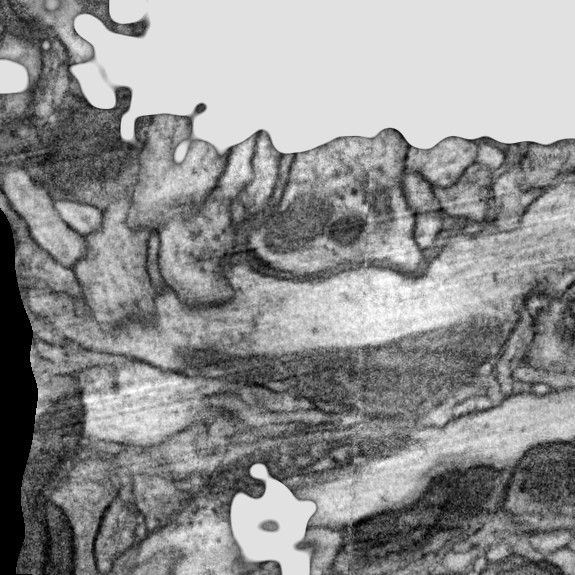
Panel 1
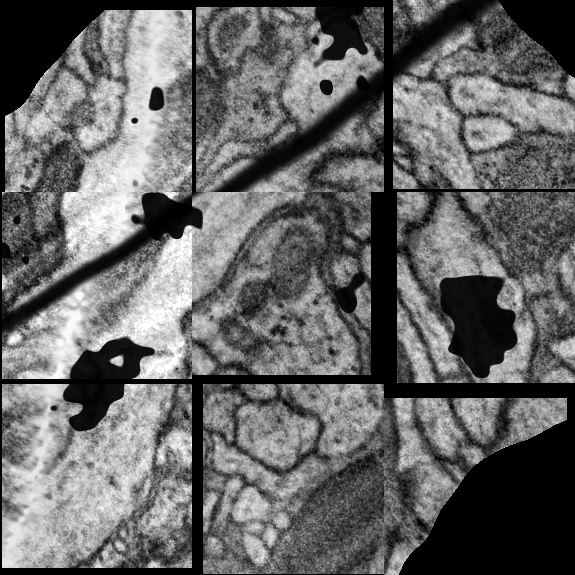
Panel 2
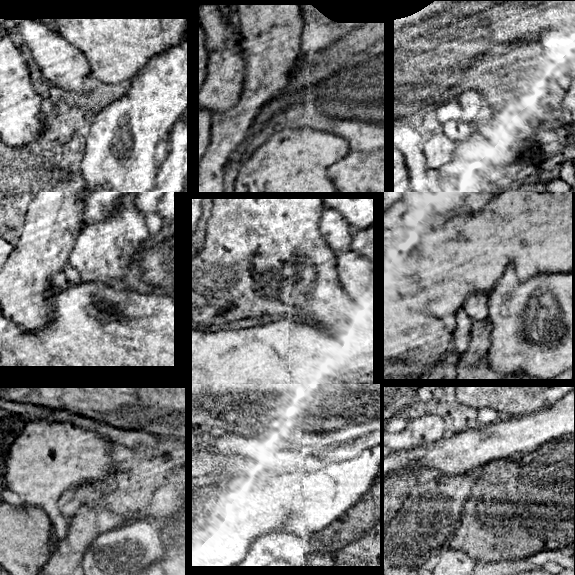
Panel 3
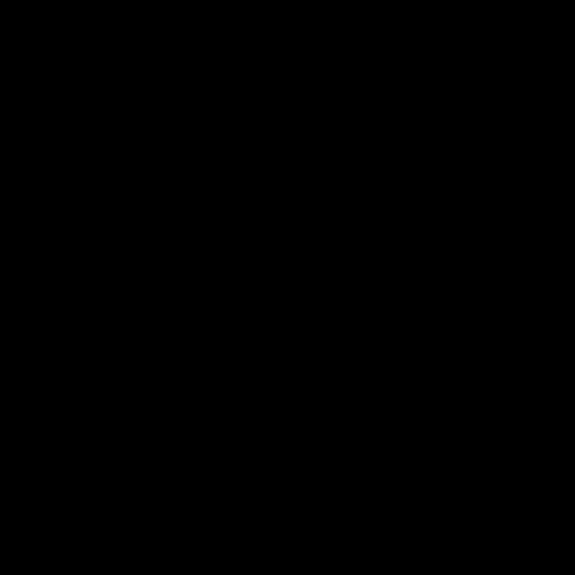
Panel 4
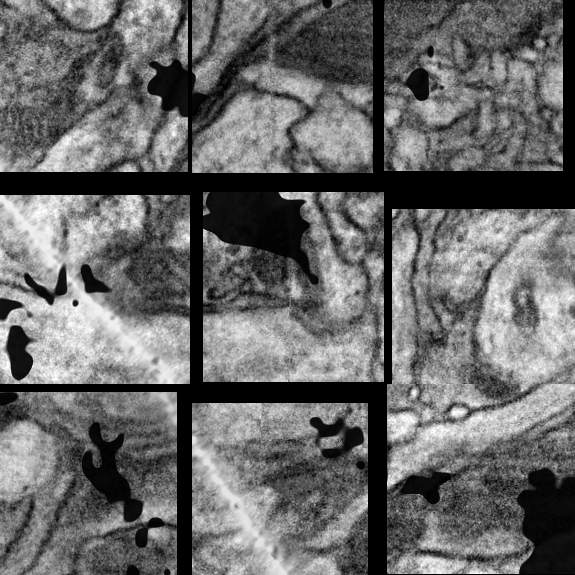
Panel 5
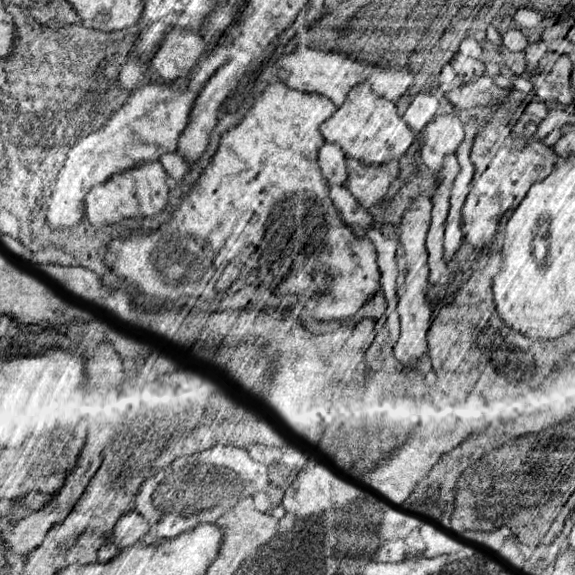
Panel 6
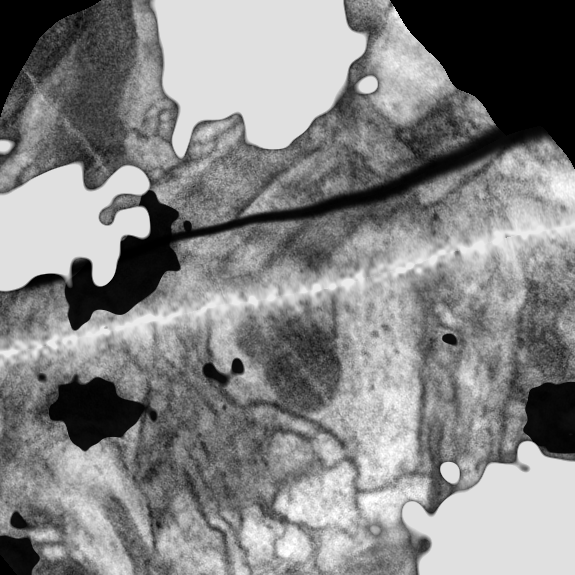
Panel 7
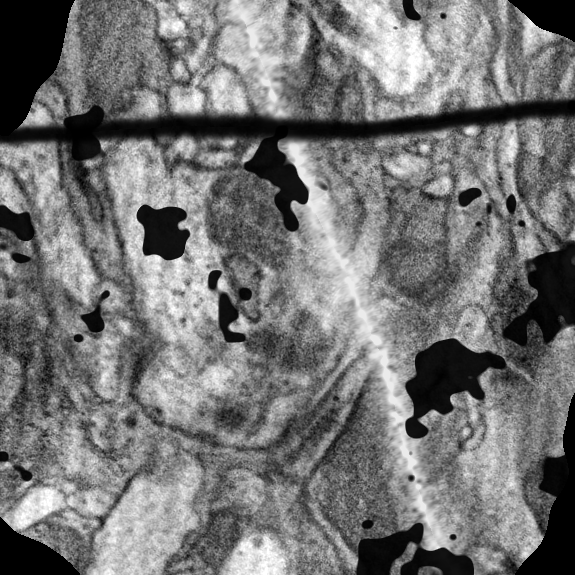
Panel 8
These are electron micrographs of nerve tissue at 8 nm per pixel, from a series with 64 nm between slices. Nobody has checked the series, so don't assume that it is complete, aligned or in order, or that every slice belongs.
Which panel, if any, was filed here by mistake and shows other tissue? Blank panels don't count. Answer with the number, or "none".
none

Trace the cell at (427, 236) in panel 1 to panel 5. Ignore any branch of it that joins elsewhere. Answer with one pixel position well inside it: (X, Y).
(351, 240)

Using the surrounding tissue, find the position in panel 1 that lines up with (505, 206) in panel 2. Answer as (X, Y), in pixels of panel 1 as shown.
(112, 160)

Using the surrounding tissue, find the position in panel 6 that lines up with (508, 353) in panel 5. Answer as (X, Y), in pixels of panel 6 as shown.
(522, 312)

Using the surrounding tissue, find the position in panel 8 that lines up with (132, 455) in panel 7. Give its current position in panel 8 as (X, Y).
(365, 97)

